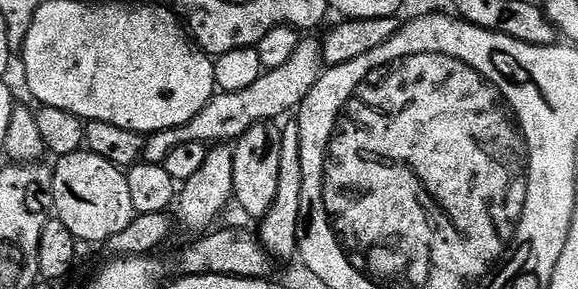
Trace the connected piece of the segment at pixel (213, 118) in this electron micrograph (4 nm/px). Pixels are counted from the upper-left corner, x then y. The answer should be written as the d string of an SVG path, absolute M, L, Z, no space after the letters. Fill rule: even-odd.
M306 36L299 41L298 50L292 52L291 58L280 68L265 71L249 88L241 92L218 92L211 98L188 124L180 124L176 128L158 130L146 138L146 147L142 153L142 161L148 164L166 165L168 152L177 148L179 144L192 144L205 142L207 144L230 144L244 136L248 128L261 122L273 122L287 117L286 113L297 111L298 106L312 92L312 84L322 74L324 63L322 61L322 44L314 36Z

